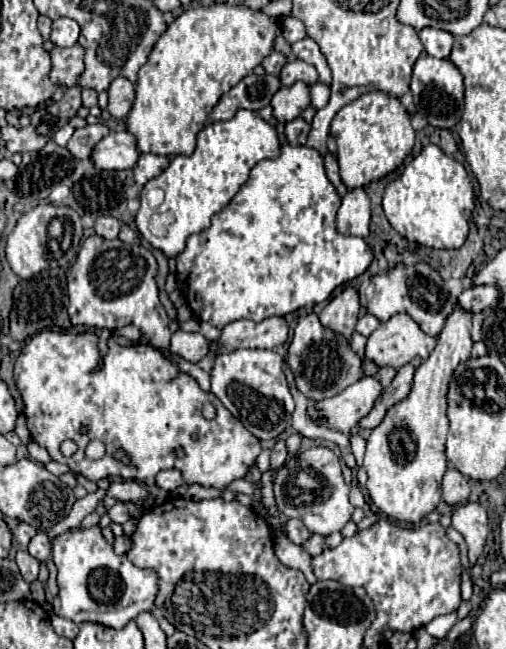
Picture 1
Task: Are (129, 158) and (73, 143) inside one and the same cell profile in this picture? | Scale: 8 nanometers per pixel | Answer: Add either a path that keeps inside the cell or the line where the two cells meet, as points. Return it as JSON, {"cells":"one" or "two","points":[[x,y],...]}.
{"cells":"two","points":[[91,158],[92,148],[94,148],[94,146],[102,138],[104,138],[104,136],[107,136],[111,131]]}

